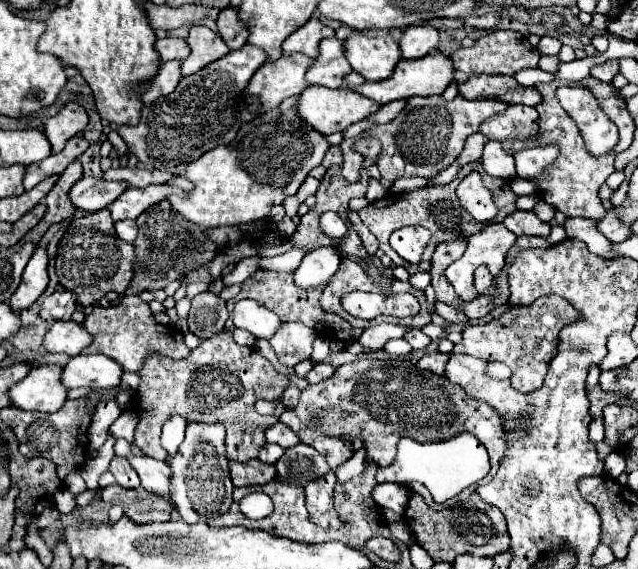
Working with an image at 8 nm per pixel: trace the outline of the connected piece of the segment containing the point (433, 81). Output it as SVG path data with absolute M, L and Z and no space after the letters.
M433 53L433 55L421 57L421 59L411 59L411 61L401 59L397 63L397 69L393 71L393 75L389 79L375 81L375 83L367 81L363 85L355 85L355 87L349 87L349 89L377 101L379 105L385 105L385 103L391 103L391 101L397 101L397 99L409 99L409 97L415 97L415 95L441 95L445 91L445 87L453 81L453 71L455 69L453 69L449 57L445 57L441 53Z

